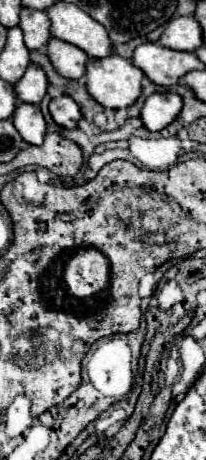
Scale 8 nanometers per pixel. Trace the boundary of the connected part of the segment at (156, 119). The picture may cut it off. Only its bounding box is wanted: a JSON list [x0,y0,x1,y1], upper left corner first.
[140,92,184,132]

